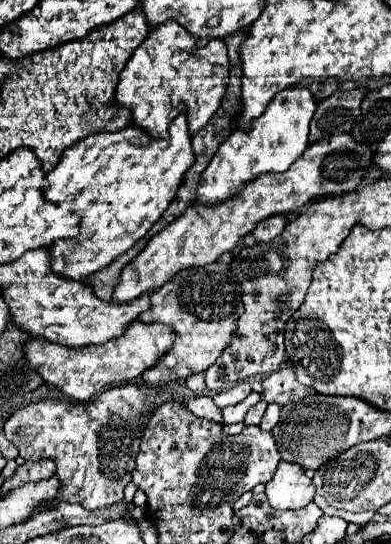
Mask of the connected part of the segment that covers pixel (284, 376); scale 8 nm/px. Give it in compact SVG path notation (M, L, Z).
M284 367L284 369L278 369L278 371L274 371L262 379L262 393L260 395L266 403L286 405L290 401L304 397L306 391L308 389L298 383L294 369Z

